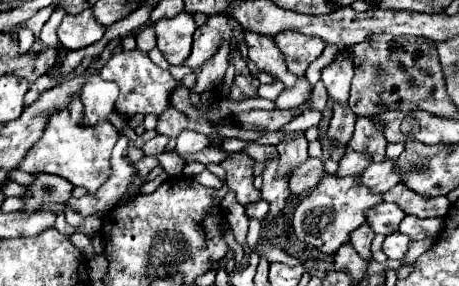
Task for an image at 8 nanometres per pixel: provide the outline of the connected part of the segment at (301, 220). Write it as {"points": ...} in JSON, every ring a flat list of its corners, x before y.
{"points":[[325,175,321,185,313,193,309,193,295,209,293,231,297,239,313,245,323,255,333,255,341,245,349,243,349,235,361,223,365,223,365,209,383,201,381,195,373,195,367,191,367,187,359,187,355,183,355,177,339,179,333,175]]}

